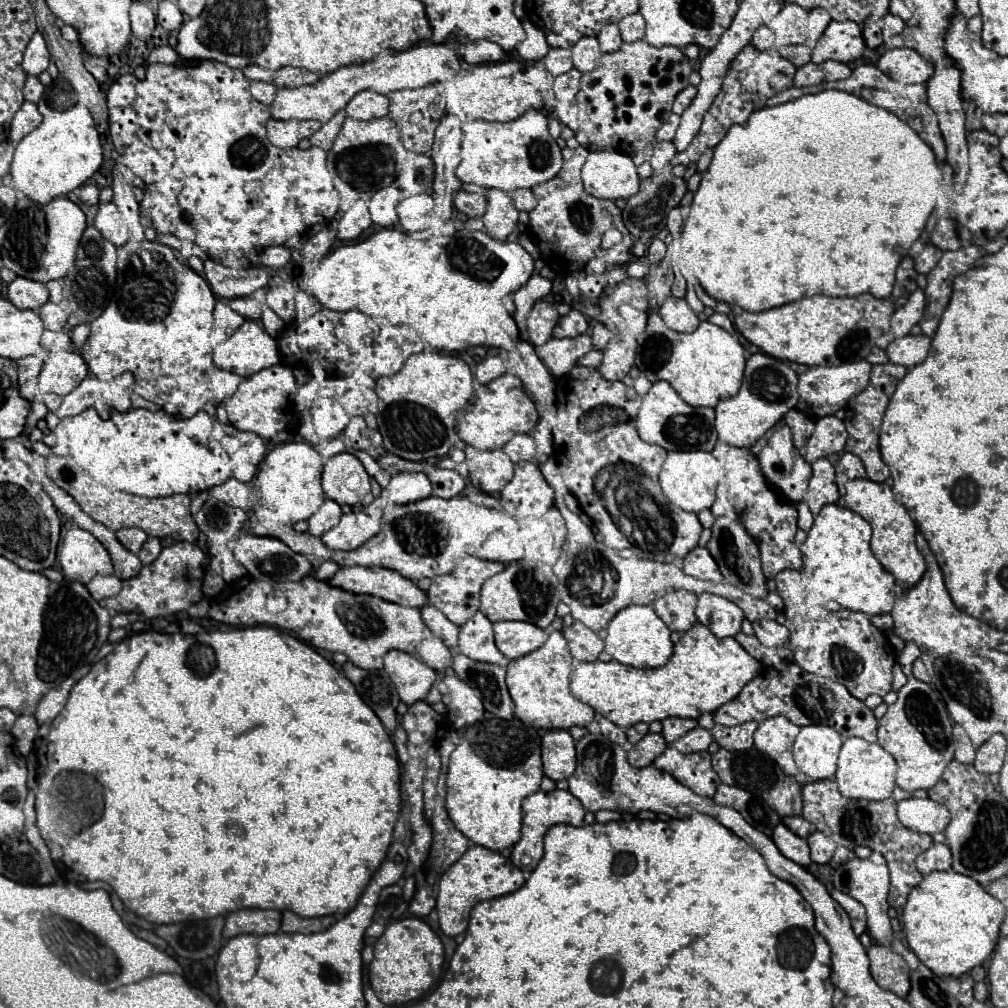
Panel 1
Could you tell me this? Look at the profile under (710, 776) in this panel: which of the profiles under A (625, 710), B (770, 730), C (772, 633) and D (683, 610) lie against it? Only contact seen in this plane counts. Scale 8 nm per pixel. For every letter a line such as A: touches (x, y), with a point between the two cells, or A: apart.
A: apart
B: apart
C: apart
D: apart

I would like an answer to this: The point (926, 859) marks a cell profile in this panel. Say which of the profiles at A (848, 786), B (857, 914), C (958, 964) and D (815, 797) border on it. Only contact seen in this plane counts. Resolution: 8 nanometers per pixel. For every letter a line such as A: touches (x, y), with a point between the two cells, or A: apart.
A: apart
B: apart
C: touches (937, 870)
D: touches (916, 858)

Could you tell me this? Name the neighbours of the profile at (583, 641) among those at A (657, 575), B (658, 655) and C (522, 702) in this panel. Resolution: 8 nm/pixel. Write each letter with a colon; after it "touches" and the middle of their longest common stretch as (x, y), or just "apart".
A: touches (586, 626)
B: touches (604, 643)
C: touches (567, 643)

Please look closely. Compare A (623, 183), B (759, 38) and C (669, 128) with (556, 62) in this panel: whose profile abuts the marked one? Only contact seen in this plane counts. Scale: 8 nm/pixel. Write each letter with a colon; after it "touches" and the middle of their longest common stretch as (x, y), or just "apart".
A: apart
B: apart
C: apart

